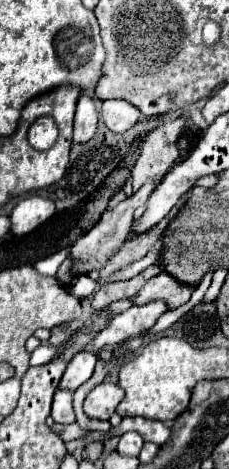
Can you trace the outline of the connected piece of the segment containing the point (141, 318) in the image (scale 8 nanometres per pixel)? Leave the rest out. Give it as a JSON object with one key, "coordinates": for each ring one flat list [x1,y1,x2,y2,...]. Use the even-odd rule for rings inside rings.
{"coordinates":[[162,300,128,308,126,312,118,314,102,332,96,334,94,352,98,352,100,348,104,348,108,344,116,346,134,336,146,334,166,310,168,310,166,302,162,302]]}

